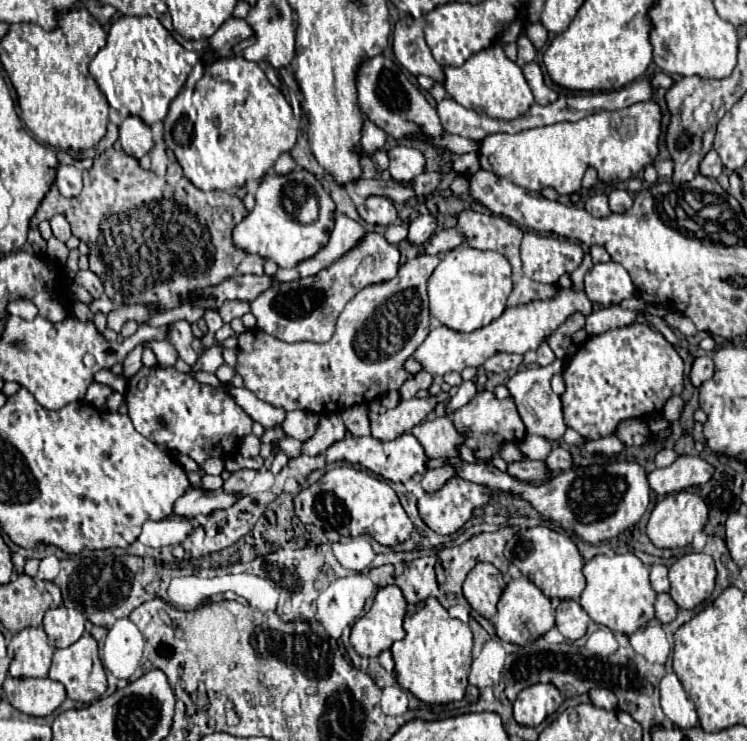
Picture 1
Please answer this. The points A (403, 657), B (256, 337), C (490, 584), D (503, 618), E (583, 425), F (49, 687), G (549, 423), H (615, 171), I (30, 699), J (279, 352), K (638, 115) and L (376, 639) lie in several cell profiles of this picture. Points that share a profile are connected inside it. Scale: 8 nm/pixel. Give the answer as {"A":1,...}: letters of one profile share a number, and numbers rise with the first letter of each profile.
{"A":1,"B":2,"C":3,"D":4,"E":5,"F":6,"G":7,"H":8,"I":6,"J":2,"K":8,"L":9}

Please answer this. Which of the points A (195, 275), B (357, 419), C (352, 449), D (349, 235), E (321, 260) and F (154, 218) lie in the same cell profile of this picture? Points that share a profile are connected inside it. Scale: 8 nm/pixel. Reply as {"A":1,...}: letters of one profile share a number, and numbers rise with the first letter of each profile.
{"A":1,"B":2,"C":3,"D":4,"E":4,"F":1}

